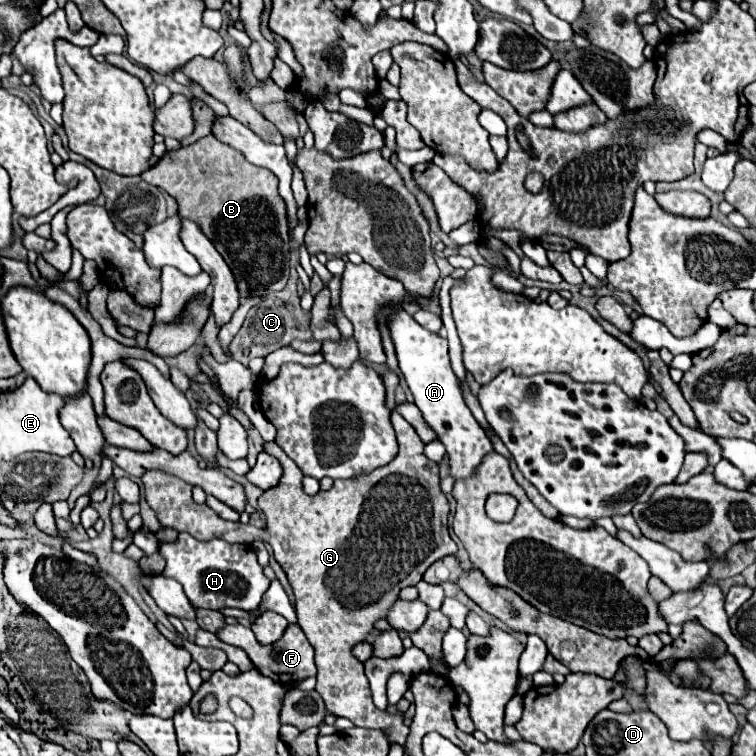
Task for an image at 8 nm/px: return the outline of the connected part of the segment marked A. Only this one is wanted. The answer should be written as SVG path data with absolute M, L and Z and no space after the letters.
M396 312L390 318L392 340L396 346L396 356L400 362L400 372L406 378L406 384L414 396L414 404L420 408L426 424L436 432L438 440L446 446L450 476L454 480L462 480L476 474L476 468L482 464L488 452L494 452L492 440L482 430L482 426L472 416L464 392L462 382L454 374L448 356L448 340L424 330L408 312Z

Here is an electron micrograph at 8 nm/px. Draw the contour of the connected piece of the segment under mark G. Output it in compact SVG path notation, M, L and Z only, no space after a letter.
M396 410L392 412L392 428L398 440L398 454L390 464L354 476L352 480L334 482L330 490L320 490L314 496L304 492L302 472L288 456L284 456L284 450L276 442L264 442L264 452L280 460L282 478L280 484L276 484L276 488L268 488L268 492L260 496L260 510L264 510L266 514L266 528L262 529L249 527L240 522L222 520L206 504L202 506L196 504L192 500L192 486L172 474L146 472L142 476L142 482L144 482L146 502L156 510L156 516L164 526L176 528L178 532L188 532L200 542L222 538L232 544L234 542L250 544L255 540L270 543L276 562L284 568L294 588L298 624L302 626L304 634L308 636L310 644L316 650L316 668L318 668L316 692L322 696L326 708L332 714L344 716L362 728L390 728L388 740L404 746L408 736L408 726L404 724L402 715L410 706L410 702L402 698L397 705L396 714L378 710L370 696L368 678L364 676L364 664L352 654L352 648L358 642L366 640L366 636L374 630L376 620L388 616L392 604L398 600L400 590L418 584L422 580L422 574L428 570L428 566L440 560L440 556L456 554L456 544L448 534L448 498L440 490L436 462L424 456L424 442Z

